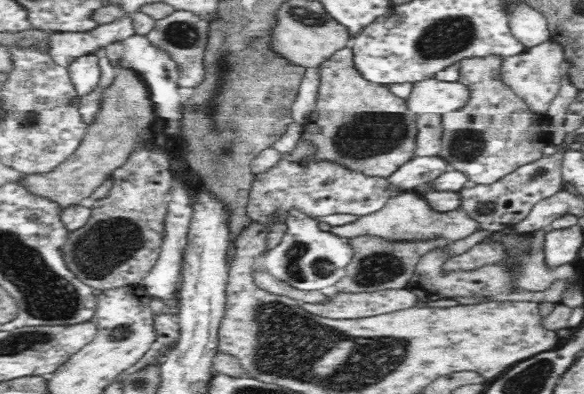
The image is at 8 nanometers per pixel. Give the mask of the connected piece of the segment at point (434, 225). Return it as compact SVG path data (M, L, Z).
M417 191L400 193L398 197L392 197L382 209L370 215L360 216L346 225L332 226L331 233L348 240L364 235L380 237L386 241L428 241L429 239L442 238L450 243L466 239L481 231L479 223L470 217L464 209L456 209L454 213L438 213L434 211Z

